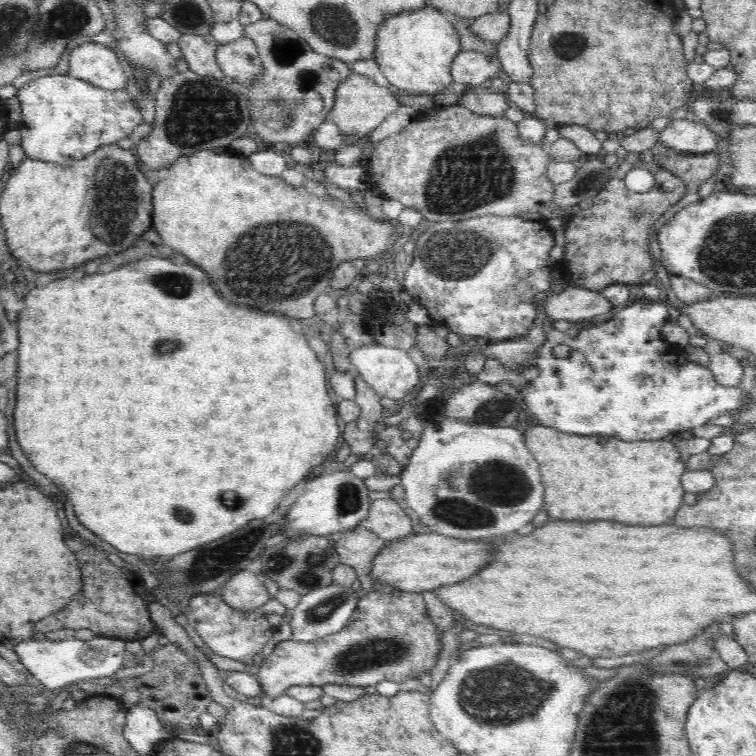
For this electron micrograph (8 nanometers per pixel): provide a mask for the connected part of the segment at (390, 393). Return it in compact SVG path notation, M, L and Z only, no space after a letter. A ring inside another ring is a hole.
M374 343L352 349L349 354L350 362L355 366L356 372L380 396L395 401L409 398L419 390L423 380L419 377L420 368L412 361L406 351Z

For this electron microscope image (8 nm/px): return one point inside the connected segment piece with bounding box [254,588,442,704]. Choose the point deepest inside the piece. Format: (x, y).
(390, 636)

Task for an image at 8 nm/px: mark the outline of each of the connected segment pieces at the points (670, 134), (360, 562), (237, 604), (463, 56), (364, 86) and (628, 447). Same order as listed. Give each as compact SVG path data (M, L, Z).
M673 120L661 131L659 141L664 146L683 153L717 152L716 134L698 120Z
M361 524L338 534L335 538L334 549L340 562L351 566L358 576L362 576L362 585L357 586L366 586L366 590L372 590L374 583L369 579L369 570L373 558L387 542Z
M247 568L231 576L219 593L228 606L242 611L252 611L271 599L263 579Z
M462 50L451 64L451 77L469 87L485 86L501 67L496 51L488 58L480 52Z
M352 73L336 88L335 101L332 110L327 114L327 119L334 122L343 135L360 138L378 128L400 106L393 88L378 86L372 79Z
M534 423L532 428L526 428L526 426L524 426L524 428L521 429L526 438L525 443L526 446L528 446L528 450L532 453L532 456L538 460L538 464L540 464L542 484L544 484L544 488L546 488L546 492L544 492L544 508L546 508L546 512L550 514L550 518L556 518L556 520L616 520L616 522L622 522L622 524L646 524L646 526L650 526L650 524L664 524L668 518L674 516L674 512L683 504L685 490L680 477L687 469L685 468L685 462L680 460L677 444L664 439L626 442L618 437L597 435L580 438L580 436L576 436L576 434L560 432L558 429L542 426L537 423Z

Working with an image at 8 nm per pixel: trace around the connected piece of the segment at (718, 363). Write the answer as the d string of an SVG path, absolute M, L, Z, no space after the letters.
M725 349L719 354L710 355L707 367L720 386L739 386L743 380L744 367L740 364L738 352Z

